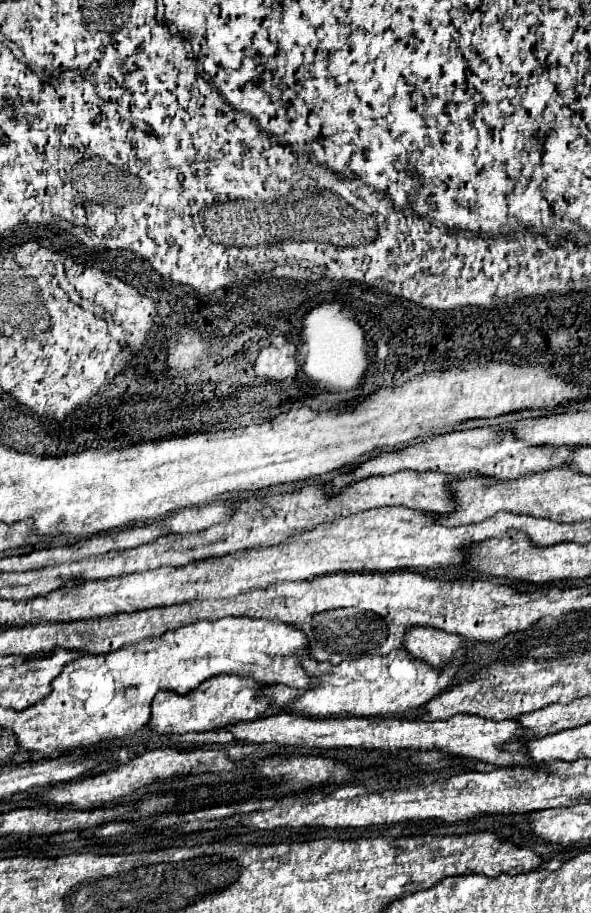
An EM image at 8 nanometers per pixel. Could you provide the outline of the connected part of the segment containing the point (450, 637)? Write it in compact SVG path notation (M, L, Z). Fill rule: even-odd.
M410 626L404 636L404 648L436 668L446 666L460 646L464 646L464 640L458 634L448 634L430 626Z

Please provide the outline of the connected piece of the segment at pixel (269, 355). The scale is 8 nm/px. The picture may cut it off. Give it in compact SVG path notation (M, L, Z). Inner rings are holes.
M286 342L284 346L266 346L260 350L256 358L256 374L268 380L286 380L294 378L298 370L296 360L296 346L292 342Z

